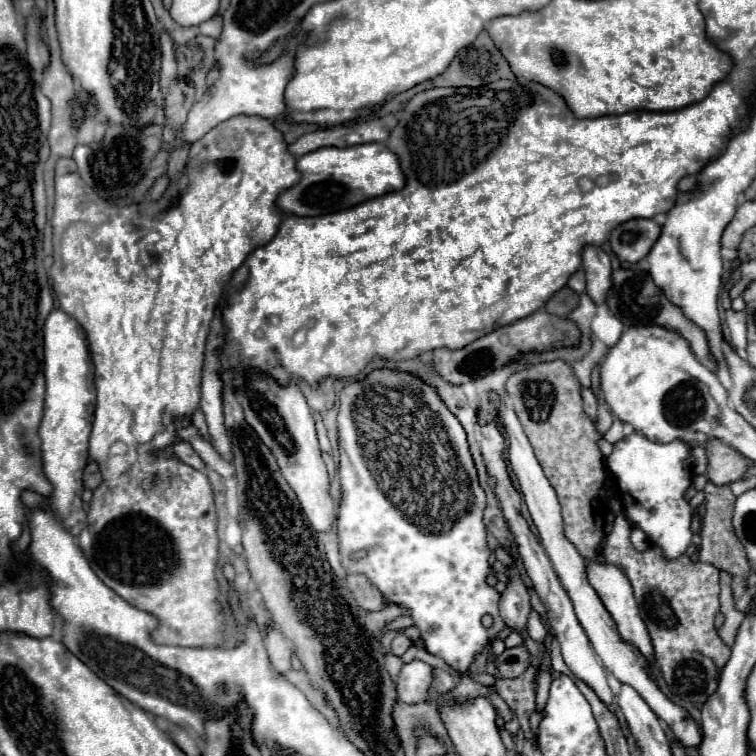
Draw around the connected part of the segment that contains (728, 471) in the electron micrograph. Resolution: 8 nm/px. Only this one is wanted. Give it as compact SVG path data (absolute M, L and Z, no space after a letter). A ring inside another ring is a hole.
M709 439L705 443L709 467L707 467L707 479L715 485L729 485L737 479L741 479L747 471L747 461L741 457L735 449L721 443L719 439Z

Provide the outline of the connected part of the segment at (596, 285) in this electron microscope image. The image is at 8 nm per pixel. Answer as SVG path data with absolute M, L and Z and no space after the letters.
M585 245L583 253L583 269L587 277L587 295L593 299L593 303L603 303L605 295L611 287L611 261L609 255L595 245Z

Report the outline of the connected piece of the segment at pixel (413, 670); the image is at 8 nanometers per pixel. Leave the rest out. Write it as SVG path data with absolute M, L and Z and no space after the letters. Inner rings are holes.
M415 659L407 665L403 665L399 673L397 691L403 703L425 703L431 701L431 683L433 683L433 667Z

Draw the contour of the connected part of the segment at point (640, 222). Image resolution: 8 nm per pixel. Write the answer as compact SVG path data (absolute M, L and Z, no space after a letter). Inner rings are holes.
M631 219L611 233L609 245L621 261L637 263L651 251L659 233L661 227L653 219Z

